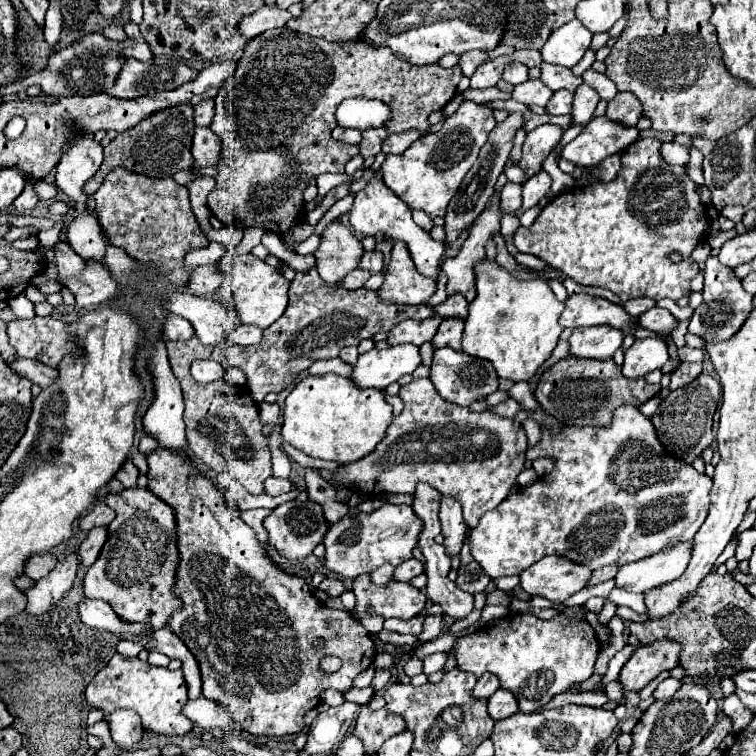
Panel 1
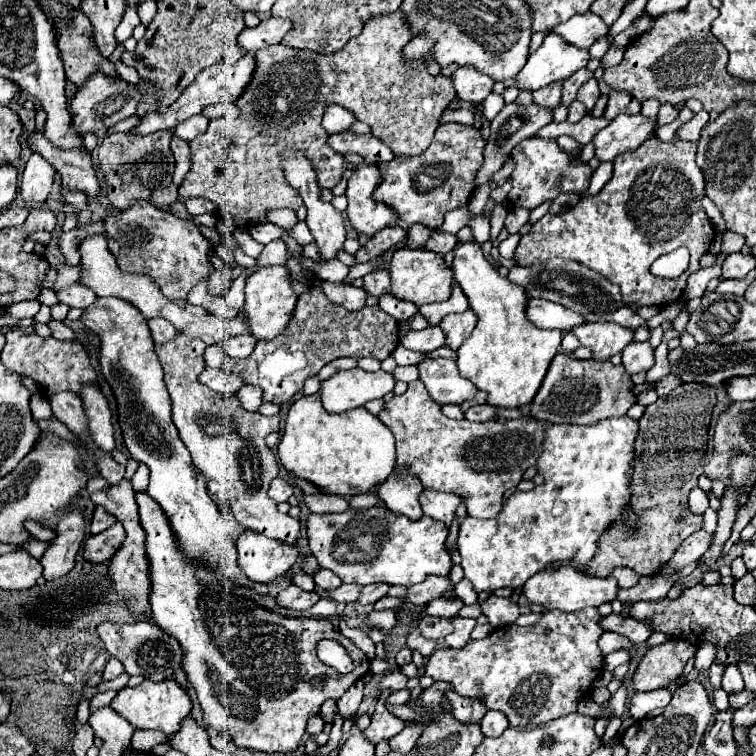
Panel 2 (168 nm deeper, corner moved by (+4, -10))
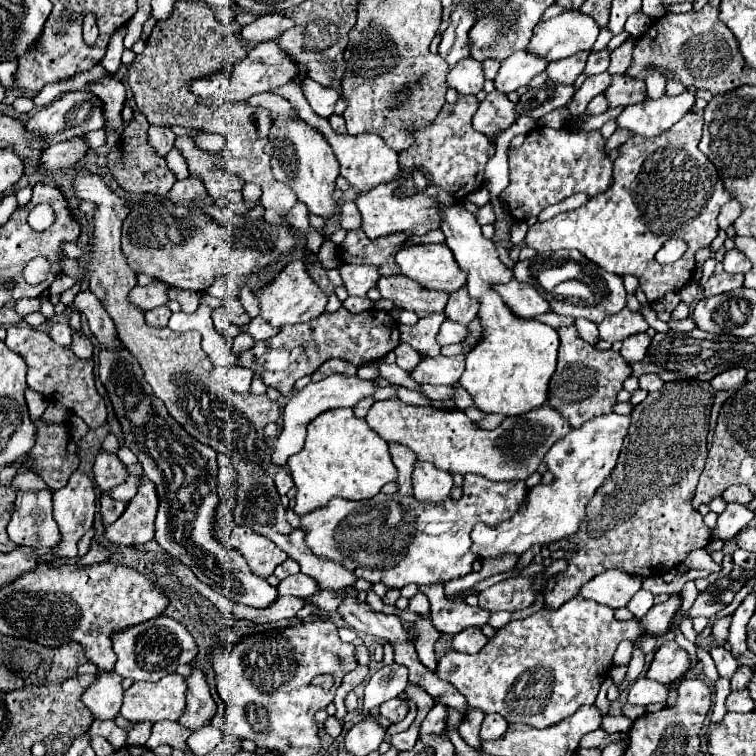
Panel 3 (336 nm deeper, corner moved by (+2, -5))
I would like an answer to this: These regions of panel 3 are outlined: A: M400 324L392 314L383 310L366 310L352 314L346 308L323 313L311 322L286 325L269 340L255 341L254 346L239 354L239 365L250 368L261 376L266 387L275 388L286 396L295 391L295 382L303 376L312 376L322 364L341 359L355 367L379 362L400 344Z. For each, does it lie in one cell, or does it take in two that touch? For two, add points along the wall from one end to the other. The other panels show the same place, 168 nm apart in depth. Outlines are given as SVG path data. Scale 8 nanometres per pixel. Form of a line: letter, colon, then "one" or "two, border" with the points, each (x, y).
A: one

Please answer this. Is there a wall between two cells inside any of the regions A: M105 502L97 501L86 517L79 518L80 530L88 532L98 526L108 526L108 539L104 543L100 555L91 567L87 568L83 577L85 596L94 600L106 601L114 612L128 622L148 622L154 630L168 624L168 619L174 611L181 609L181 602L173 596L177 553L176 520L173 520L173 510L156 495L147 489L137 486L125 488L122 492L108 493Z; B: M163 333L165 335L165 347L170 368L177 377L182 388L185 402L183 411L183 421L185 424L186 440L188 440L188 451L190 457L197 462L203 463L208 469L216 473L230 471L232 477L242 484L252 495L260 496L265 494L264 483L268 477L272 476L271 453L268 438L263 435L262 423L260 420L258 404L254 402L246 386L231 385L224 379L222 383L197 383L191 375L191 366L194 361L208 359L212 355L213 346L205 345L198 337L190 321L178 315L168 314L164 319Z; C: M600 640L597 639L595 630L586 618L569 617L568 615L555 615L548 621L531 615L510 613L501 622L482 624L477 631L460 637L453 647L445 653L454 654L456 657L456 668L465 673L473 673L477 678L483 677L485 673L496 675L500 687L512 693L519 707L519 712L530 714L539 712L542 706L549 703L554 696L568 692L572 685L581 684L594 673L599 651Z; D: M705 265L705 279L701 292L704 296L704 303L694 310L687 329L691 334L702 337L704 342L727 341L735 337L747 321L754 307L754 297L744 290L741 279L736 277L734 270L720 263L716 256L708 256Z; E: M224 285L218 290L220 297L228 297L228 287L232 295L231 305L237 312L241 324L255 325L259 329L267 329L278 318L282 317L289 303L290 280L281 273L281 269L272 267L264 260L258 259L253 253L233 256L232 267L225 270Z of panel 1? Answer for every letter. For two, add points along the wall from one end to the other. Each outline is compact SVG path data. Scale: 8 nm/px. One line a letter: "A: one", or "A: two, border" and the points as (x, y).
A: two, border (104, 502), (115, 513), (109, 525)
B: two, border (194, 336), (184, 340), (166, 339)
C: one
D: one
E: one

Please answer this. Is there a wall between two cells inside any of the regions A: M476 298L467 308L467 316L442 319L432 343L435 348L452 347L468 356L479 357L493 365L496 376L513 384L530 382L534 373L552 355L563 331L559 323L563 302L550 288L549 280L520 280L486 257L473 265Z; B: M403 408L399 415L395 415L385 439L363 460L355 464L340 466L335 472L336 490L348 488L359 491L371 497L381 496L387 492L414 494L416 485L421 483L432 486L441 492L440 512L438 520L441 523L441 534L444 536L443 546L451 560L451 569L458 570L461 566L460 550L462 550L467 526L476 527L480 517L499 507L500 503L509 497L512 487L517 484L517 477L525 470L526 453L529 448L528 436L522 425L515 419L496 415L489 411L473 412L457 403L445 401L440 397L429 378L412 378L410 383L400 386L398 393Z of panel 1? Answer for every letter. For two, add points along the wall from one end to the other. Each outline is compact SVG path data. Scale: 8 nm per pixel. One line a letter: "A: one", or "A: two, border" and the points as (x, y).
A: two, border (465, 318), (460, 339), (462, 349)
B: two, border (443, 496), (452, 496), (460, 503), (462, 517), (466, 526)

